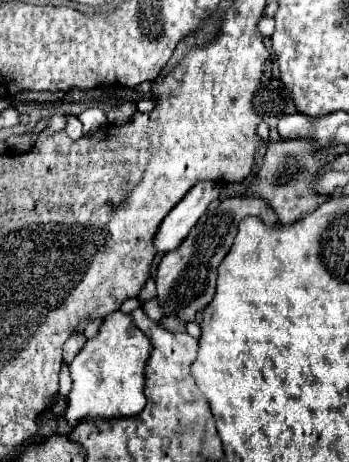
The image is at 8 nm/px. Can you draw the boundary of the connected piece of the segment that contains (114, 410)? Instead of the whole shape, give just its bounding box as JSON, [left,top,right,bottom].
[64,312,154,426]

